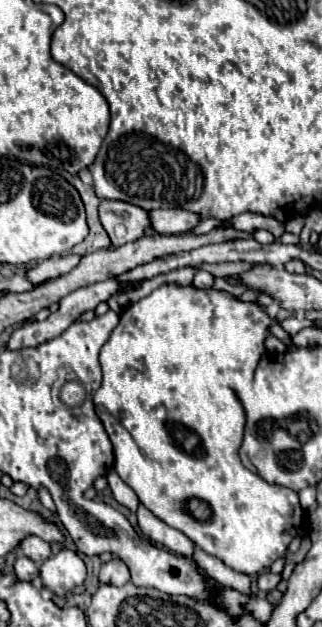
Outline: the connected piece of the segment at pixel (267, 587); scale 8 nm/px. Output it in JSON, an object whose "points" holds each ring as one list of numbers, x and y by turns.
{"points":[[265,573,265,575,259,575,259,589,261,591,271,591,279,585,281,581,281,573]]}

